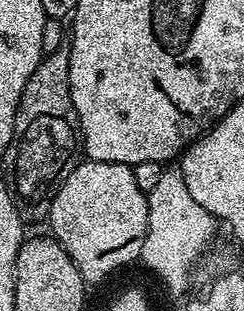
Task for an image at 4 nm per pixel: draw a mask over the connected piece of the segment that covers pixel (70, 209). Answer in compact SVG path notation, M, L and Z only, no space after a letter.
M80 161L51 202L50 233L69 252L84 283L99 282L143 253L147 239L147 195L137 188L133 169L116 162Z

